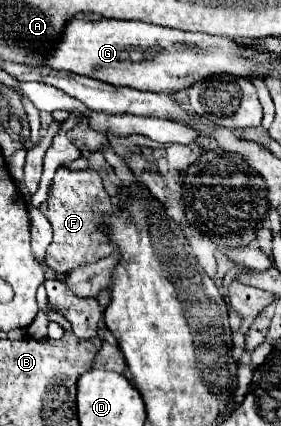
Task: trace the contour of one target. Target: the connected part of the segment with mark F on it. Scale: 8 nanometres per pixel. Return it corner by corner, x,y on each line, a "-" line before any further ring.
61,166
53,178
47,204
47,218
53,226
53,242
45,254
49,268
55,272
69,272
85,262
97,262
113,252
113,246
107,242
105,234
99,228
99,214
113,212
111,198
103,188
99,172
91,168
69,170
67,166

